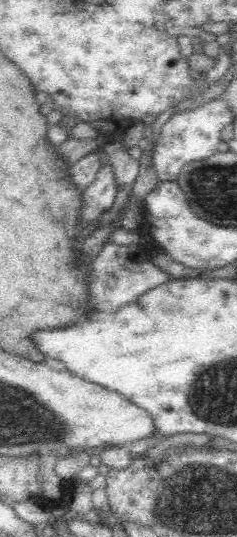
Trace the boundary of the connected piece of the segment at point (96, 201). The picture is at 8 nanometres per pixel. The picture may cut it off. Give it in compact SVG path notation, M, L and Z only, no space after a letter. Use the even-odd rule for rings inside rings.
M110 161L101 164L95 180L86 189L85 194L85 223L95 221L100 213L105 209L109 209L116 198L116 195L121 187L115 178Z

